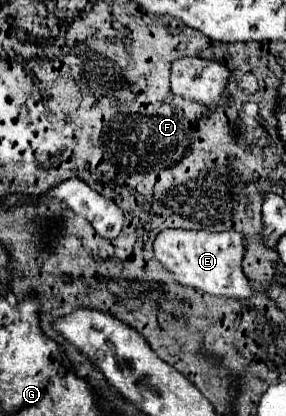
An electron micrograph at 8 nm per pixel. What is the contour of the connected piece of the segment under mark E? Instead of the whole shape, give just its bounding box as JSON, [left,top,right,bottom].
[154,229,251,299]

